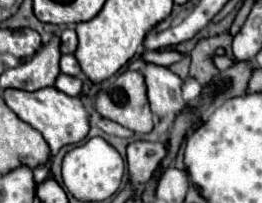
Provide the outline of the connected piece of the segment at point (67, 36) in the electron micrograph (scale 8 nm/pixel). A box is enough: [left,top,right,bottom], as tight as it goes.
[60,29,78,53]

